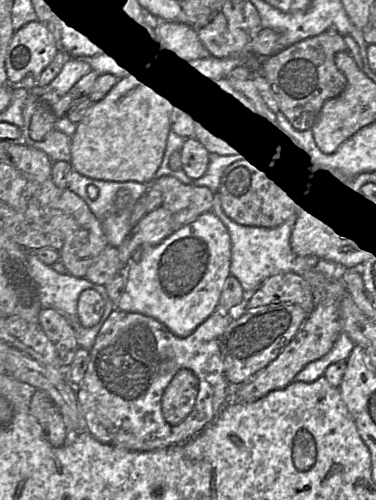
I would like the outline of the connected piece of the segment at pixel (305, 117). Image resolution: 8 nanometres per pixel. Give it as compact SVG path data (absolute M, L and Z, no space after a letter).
M332 29L298 41L264 60L260 72L269 81L277 94L281 113L296 129L310 131L324 102L338 96L344 90L347 79L334 62L335 55L338 52L348 53L347 45L344 37Z

